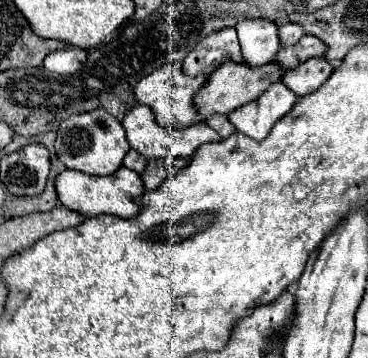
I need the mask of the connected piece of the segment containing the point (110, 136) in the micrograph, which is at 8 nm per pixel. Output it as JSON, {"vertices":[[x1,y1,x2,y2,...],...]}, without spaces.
{"vertices":[[92,110,66,118,56,134,58,160,70,168,94,176,110,176,122,166,122,158,130,150,122,124,106,110]]}

